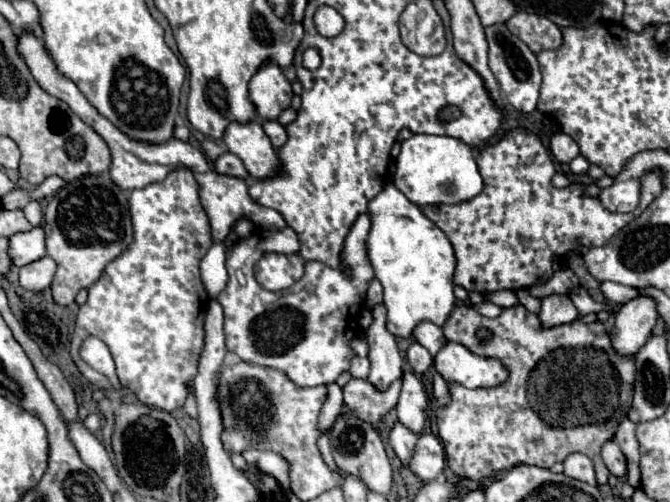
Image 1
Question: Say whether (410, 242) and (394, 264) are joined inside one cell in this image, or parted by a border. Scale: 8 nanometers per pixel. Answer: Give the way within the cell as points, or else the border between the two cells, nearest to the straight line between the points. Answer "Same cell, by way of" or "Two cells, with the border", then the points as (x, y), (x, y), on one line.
Same cell, by way of (396, 264)

